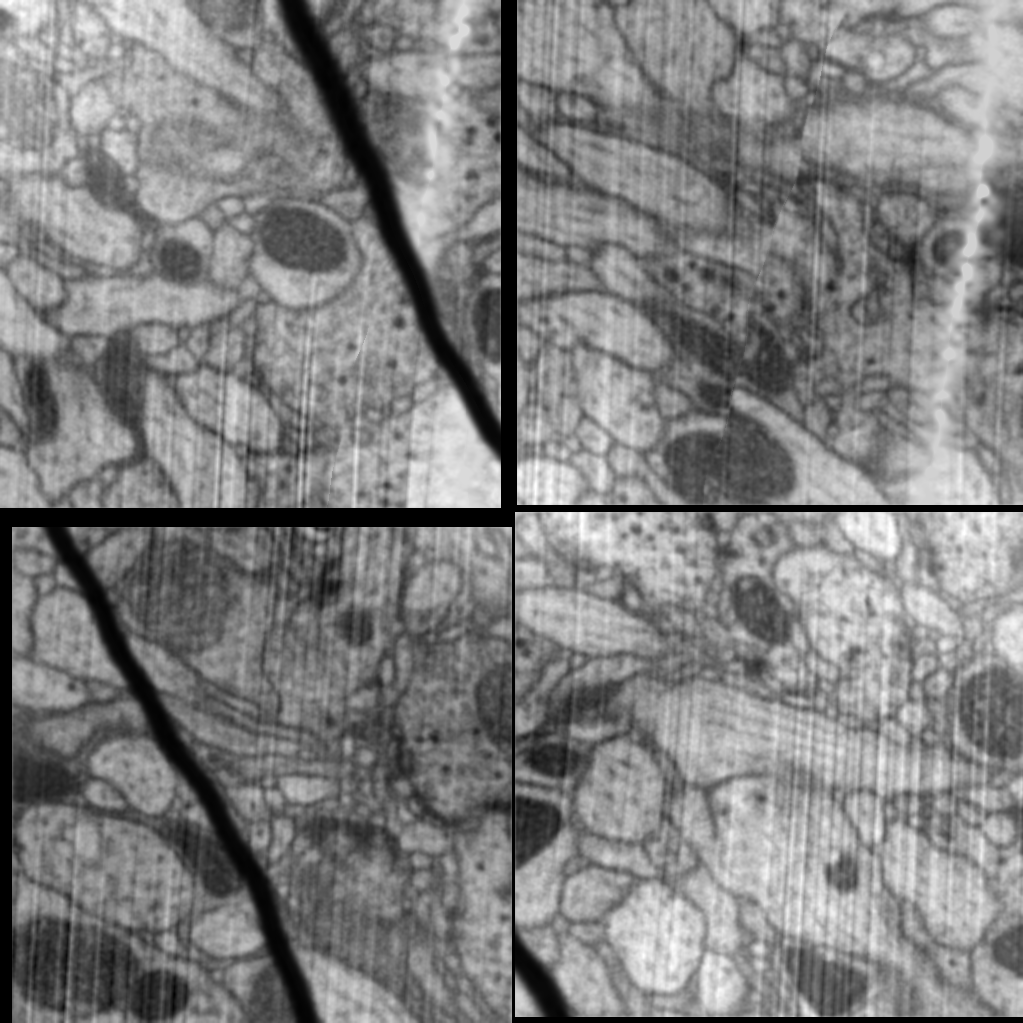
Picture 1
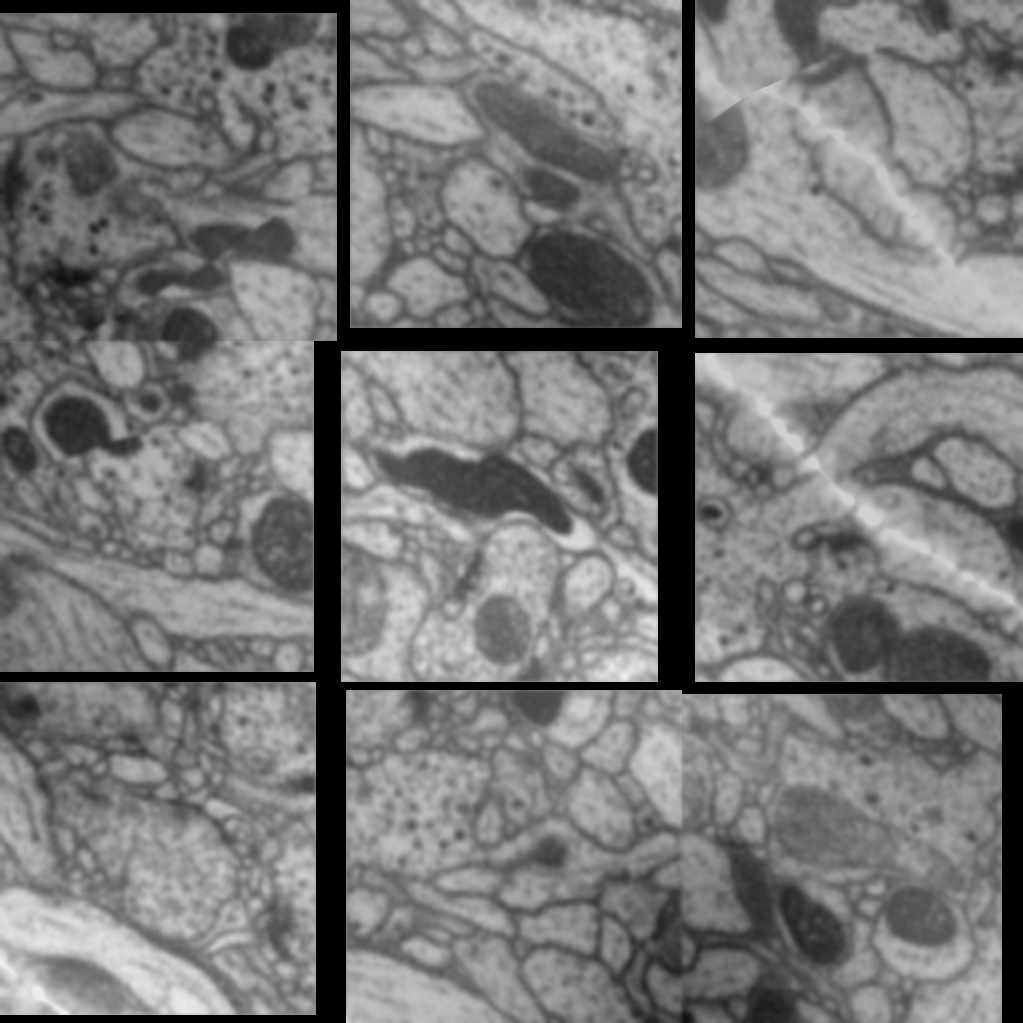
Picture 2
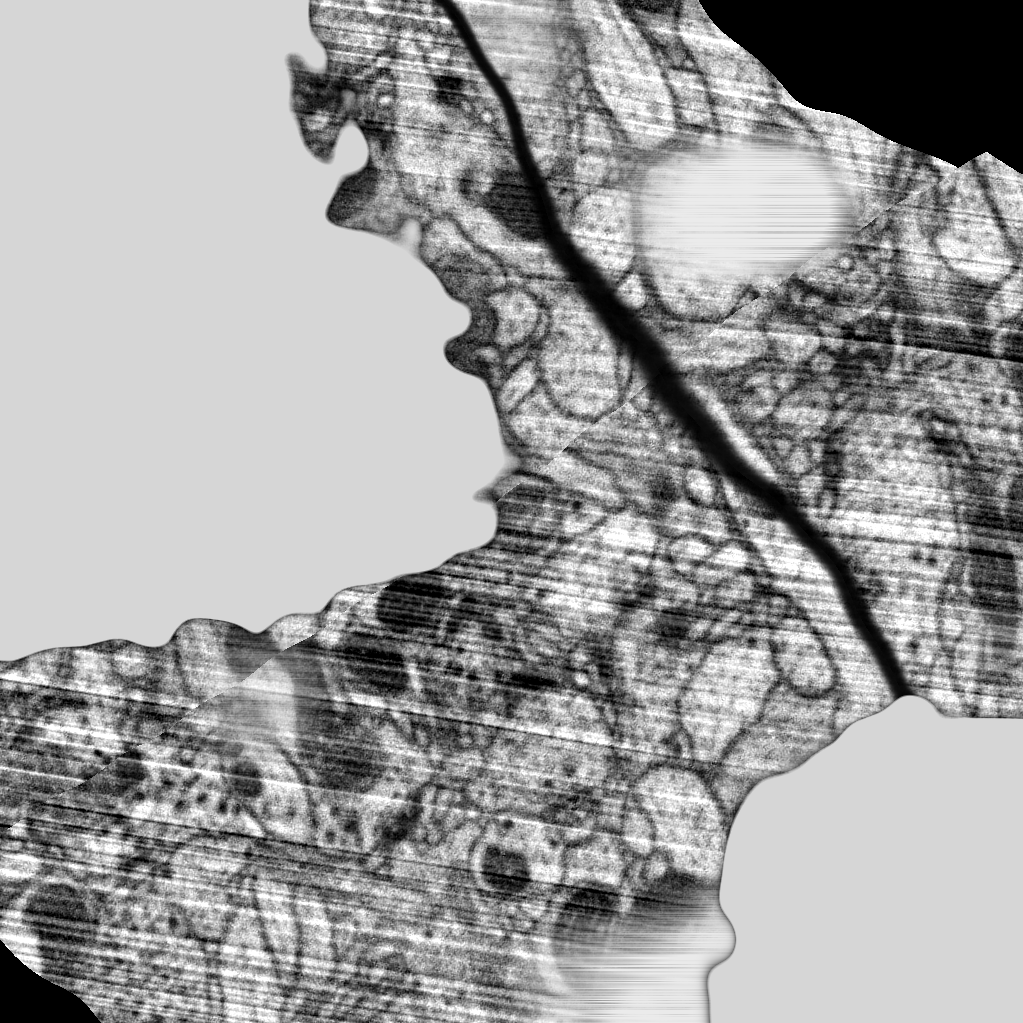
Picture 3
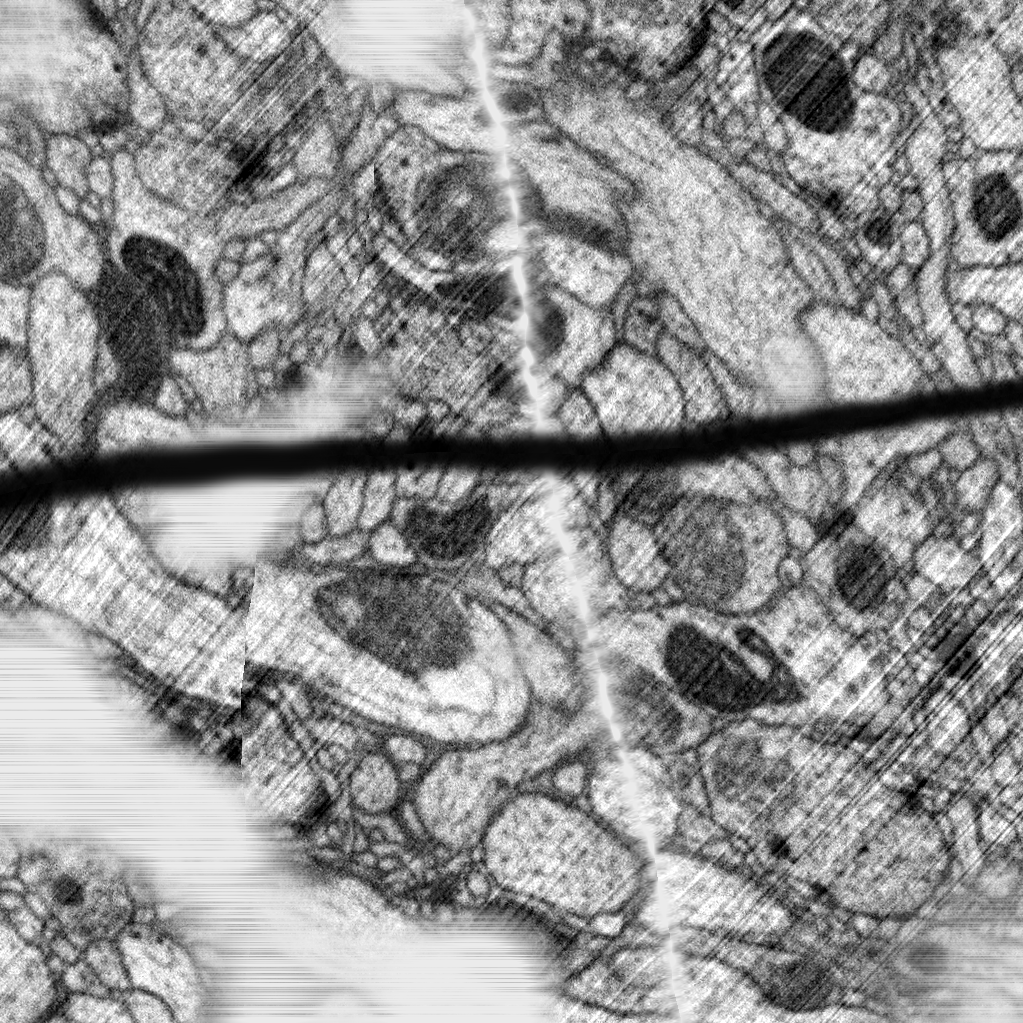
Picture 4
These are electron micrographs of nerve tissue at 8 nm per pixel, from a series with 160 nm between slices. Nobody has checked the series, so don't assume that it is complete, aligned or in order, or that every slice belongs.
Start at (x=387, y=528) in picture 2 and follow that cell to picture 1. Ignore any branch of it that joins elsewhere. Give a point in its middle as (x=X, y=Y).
(x=249, y=544)

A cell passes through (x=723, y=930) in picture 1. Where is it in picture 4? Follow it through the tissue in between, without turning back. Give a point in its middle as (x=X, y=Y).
(x=703, y=401)

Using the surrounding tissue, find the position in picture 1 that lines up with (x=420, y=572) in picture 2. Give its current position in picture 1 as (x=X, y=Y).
(x=268, y=569)

